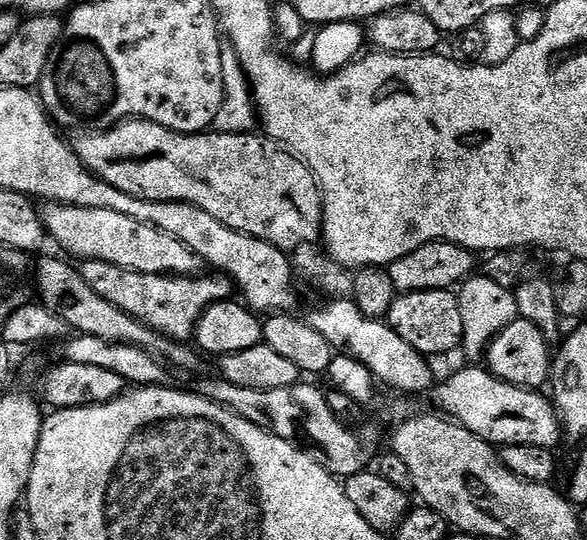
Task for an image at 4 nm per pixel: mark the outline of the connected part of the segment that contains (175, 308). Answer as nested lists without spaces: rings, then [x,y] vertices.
[[[85,260],[79,265],[79,270],[82,278],[86,278],[86,286],[90,286],[94,294],[106,298],[106,302],[118,306],[118,310],[150,326],[150,330],[162,334],[167,340],[191,341],[204,311],[214,306],[214,302],[231,300],[234,296],[232,281],[223,274],[159,276],[126,270],[101,260]]]

